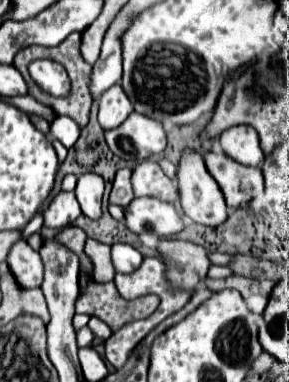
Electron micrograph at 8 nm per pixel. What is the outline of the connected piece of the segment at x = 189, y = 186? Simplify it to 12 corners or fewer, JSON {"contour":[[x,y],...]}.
{"contour":[[203,156],[181,158],[179,198],[197,224],[219,226],[227,204]]}

